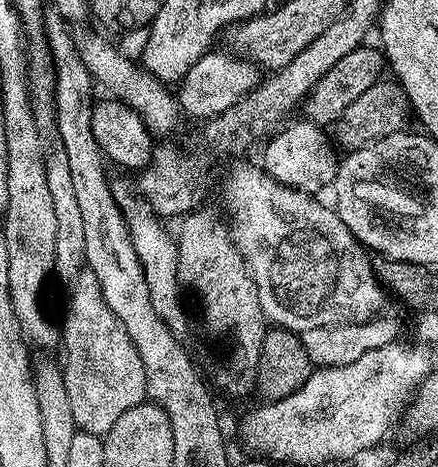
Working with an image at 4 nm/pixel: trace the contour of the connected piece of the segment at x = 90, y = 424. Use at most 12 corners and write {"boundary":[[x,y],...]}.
{"boundary":[[80,272],[61,348],[78,431],[148,399],[145,366],[97,276]]}

